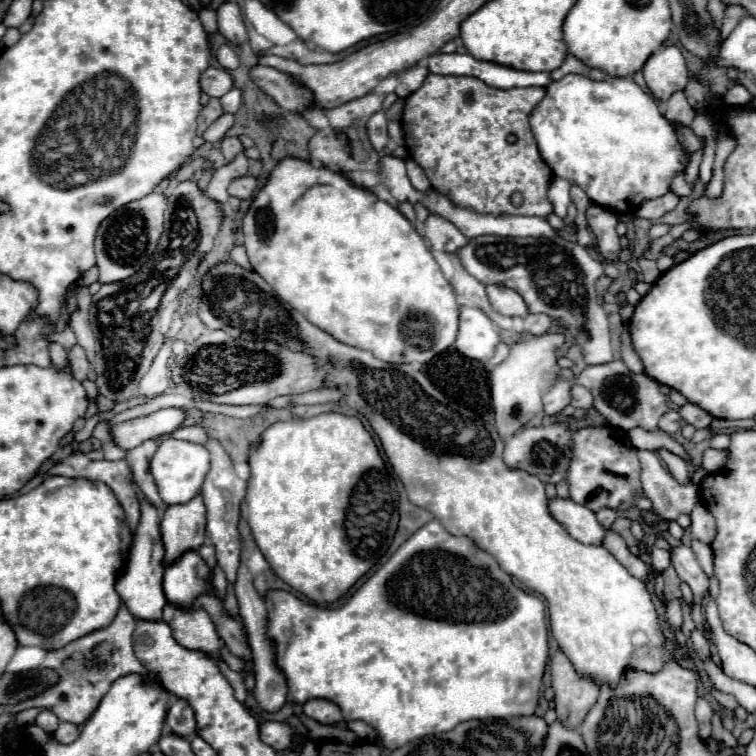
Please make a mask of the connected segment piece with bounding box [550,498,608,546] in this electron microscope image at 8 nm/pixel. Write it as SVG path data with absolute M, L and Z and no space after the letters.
M550 500L550 512L566 528L566 532L582 544L600 546L608 534L608 530L596 520L596 514L574 500Z

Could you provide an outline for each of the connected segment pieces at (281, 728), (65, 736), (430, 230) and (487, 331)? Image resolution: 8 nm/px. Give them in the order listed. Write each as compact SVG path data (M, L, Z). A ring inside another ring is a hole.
M266 722L260 726L260 738L276 752L290 750L294 744L294 728L286 722Z
M60 722L58 728L52 732L52 738L60 744L72 744L78 738L78 726L76 724L68 724L68 722Z
M430 214L426 218L424 238L428 240L432 252L448 252L448 254L456 254L462 246L470 242L450 220L438 214Z
M460 308L460 332L454 342L456 350L472 360L486 360L494 354L498 330L492 320L478 308Z

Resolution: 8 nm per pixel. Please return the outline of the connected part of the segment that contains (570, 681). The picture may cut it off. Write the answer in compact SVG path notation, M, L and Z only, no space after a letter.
M558 650L550 660L552 686L554 686L554 708L558 720L568 728L578 728L586 718L588 710L594 706L600 694L600 686L594 678L576 672L574 664Z

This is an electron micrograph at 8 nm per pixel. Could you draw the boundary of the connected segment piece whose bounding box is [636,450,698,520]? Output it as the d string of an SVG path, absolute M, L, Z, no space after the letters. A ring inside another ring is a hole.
M636 450L636 454L640 460L642 490L650 498L654 510L664 520L676 520L682 512L690 514L698 504L698 486L694 482L680 486L674 476L662 468L656 452Z

